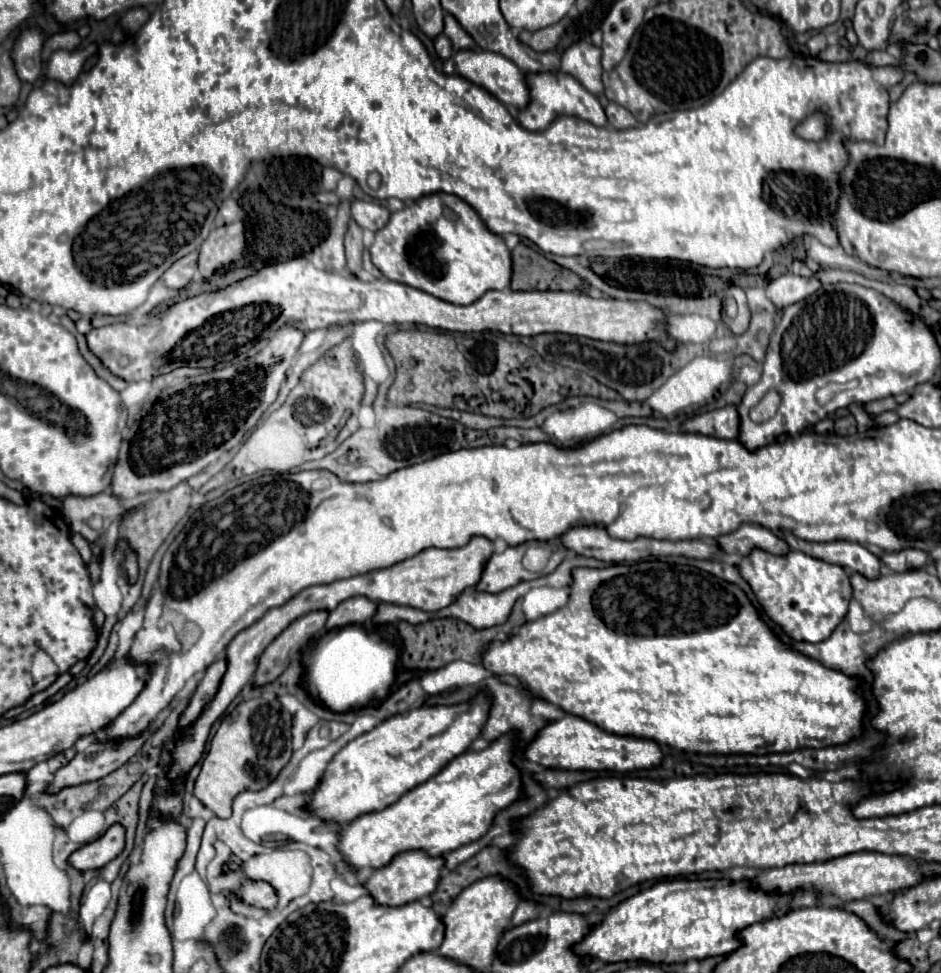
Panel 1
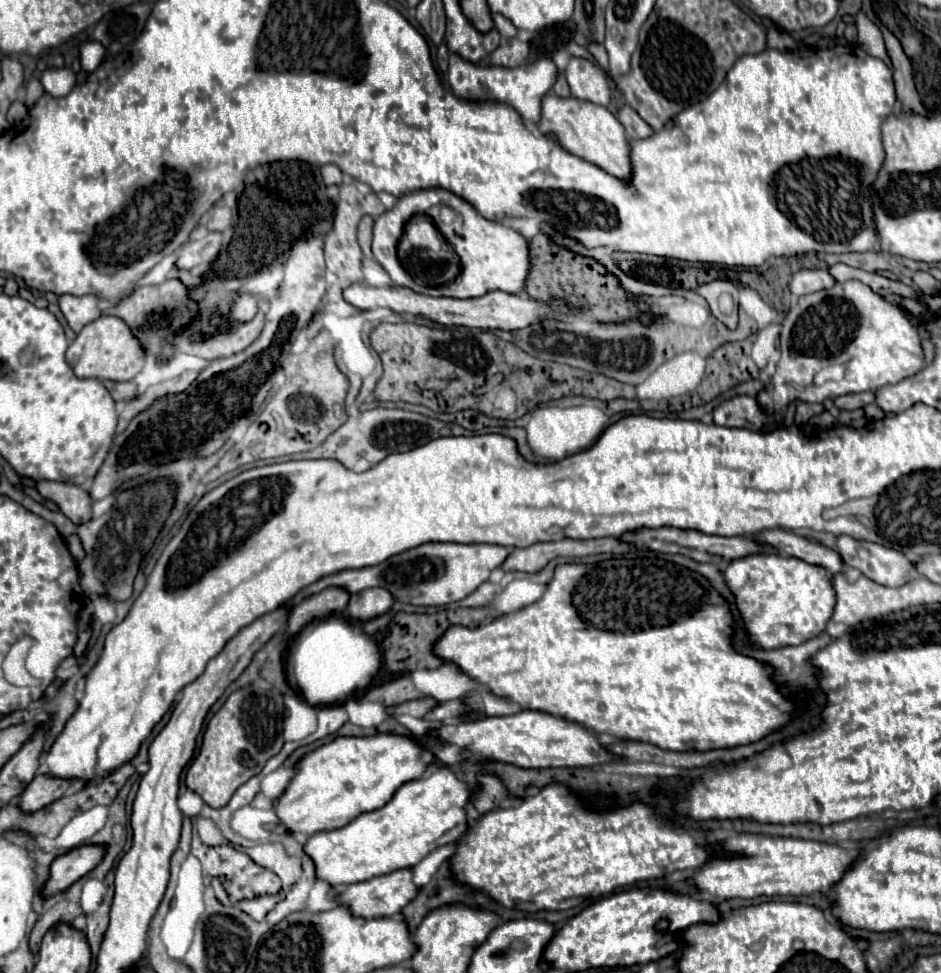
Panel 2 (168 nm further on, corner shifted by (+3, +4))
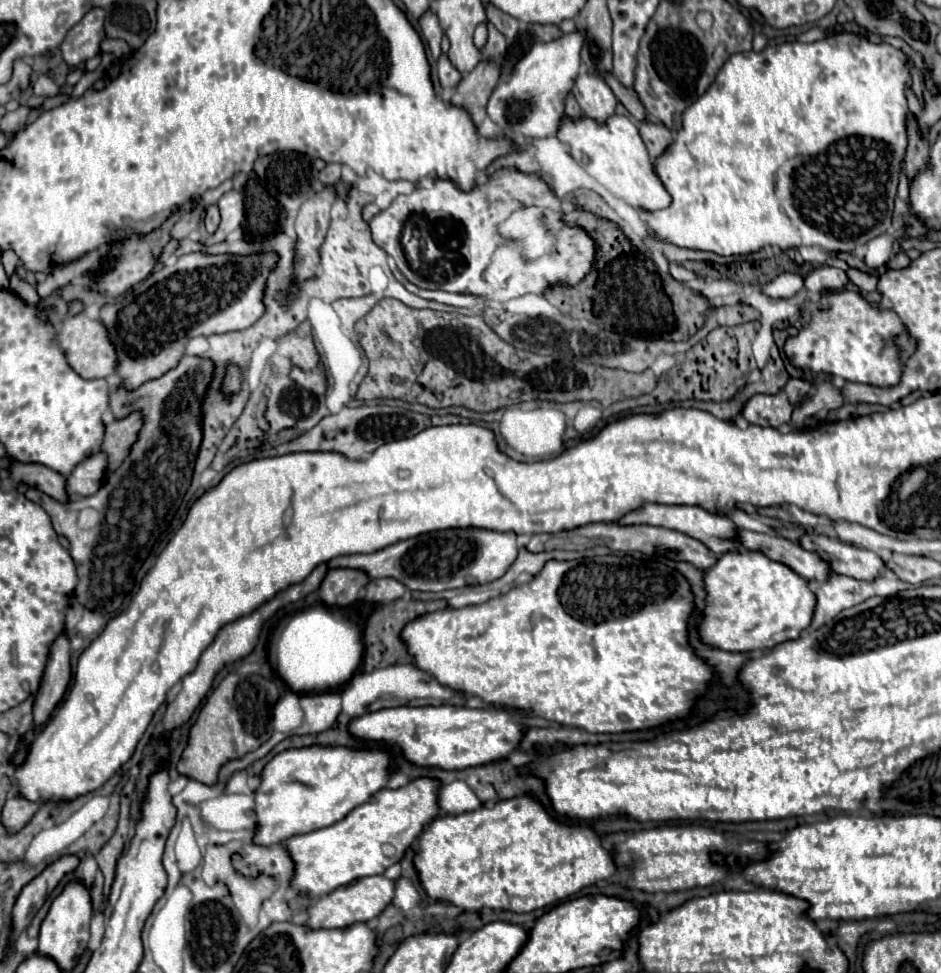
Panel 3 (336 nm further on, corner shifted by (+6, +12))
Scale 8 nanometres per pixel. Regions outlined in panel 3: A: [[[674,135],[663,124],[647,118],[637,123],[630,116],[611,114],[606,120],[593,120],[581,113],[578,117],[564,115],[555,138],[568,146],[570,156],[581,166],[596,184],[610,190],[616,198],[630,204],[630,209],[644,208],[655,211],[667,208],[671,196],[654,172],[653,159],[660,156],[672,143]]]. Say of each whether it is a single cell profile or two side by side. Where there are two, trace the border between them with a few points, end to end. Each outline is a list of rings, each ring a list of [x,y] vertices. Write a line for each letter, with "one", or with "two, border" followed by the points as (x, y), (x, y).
A: two, border (637, 123), (636, 127), (639, 136), (647, 153), (653, 158)

